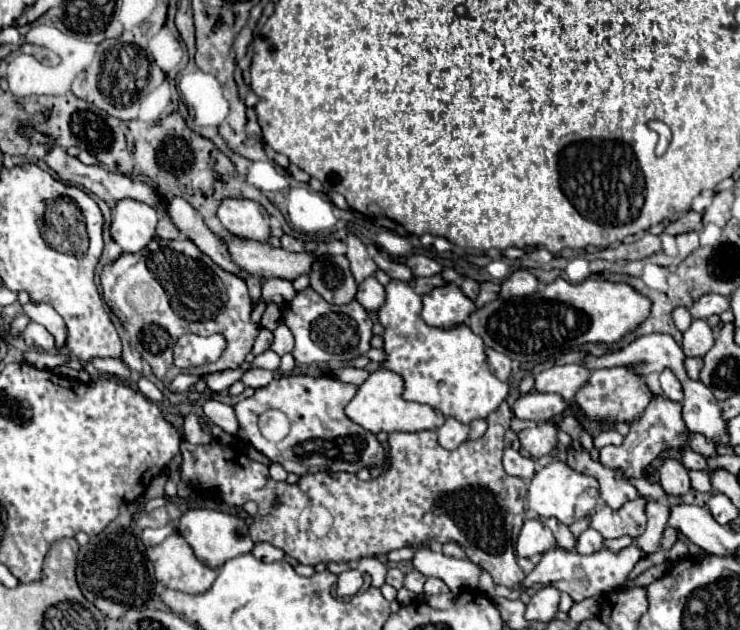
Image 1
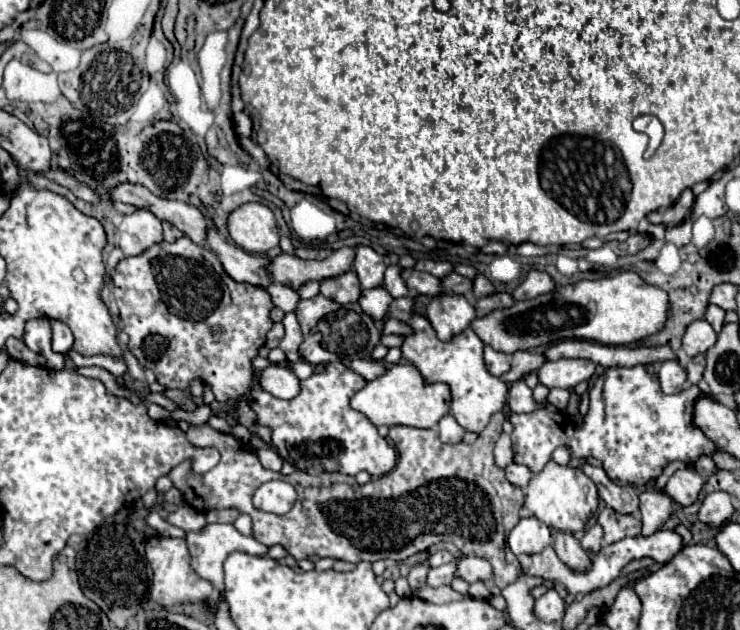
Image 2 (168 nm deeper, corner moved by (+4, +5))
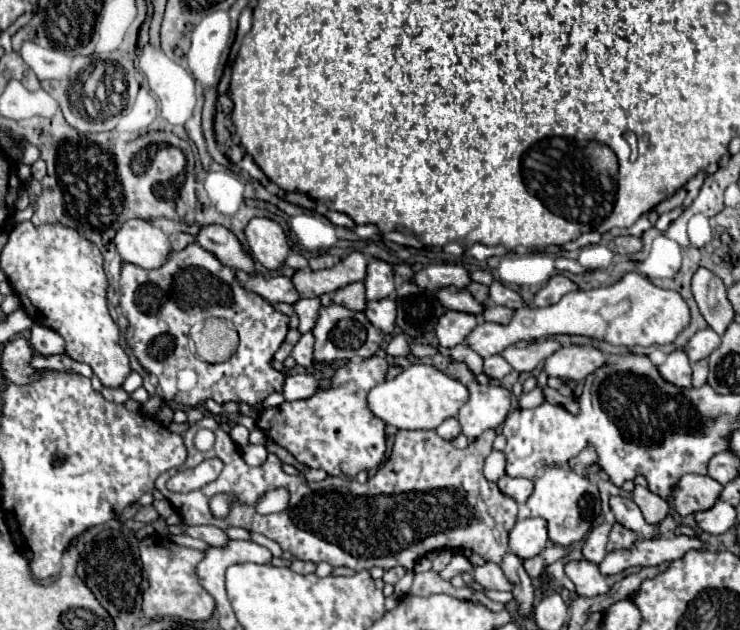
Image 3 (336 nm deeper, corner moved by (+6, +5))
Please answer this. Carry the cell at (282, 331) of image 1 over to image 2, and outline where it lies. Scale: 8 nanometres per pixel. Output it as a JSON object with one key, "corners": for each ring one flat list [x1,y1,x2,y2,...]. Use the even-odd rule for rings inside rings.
{"corners":[[292,312,286,314,284,320,282,320,282,324,284,324,286,334,284,334,284,338,282,338,282,342,280,342,278,348,286,354,286,358,288,358,290,362,296,362,296,360,300,360,300,356,298,356,298,346,300,346,300,342,302,342,302,332,300,332,296,314,292,314]]}

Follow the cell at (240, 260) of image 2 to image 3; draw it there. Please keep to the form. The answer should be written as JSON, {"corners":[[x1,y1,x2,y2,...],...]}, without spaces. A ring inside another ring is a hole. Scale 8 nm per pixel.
{"corners":[[252,276,248,282,242,284,244,288,260,294,268,302,286,302,286,304,296,304,302,296,298,290,294,290,294,284,286,276,276,276,276,278,264,278,264,276]]}

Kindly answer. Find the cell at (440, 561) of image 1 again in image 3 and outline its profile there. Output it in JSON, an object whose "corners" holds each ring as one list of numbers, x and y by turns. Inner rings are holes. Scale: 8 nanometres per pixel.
{"corners":[[486,562,484,566,476,566,474,580,482,588,486,588,486,590,504,590,504,592,510,592,514,588,514,584,504,576,500,566,494,564,494,562]]}

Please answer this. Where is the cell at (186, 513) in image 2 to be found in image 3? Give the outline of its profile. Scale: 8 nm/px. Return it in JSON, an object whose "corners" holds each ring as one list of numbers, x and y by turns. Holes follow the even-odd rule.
{"corners":[[184,524,184,530,186,534,190,534,192,538,200,538,200,540,206,540,210,546,226,546,226,542,230,540,228,534,216,526,188,526]]}

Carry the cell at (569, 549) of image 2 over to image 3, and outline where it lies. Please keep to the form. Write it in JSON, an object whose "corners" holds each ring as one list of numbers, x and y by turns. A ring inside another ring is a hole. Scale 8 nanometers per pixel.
{"corners":[[578,560,578,562,568,562,566,564,566,576,574,582,576,592,580,596,598,596,606,594,610,590,606,578,598,572,598,566,588,560]]}

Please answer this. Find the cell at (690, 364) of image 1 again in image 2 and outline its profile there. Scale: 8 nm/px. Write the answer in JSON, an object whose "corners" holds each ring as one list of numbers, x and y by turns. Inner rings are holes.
{"corners":[[700,354,700,356,690,358,690,362,688,362,688,366,686,366,686,372,688,372,688,382,690,382,690,384,698,384,698,382,702,380,704,366,706,366,706,362,704,362,704,356,702,356,702,354]]}

